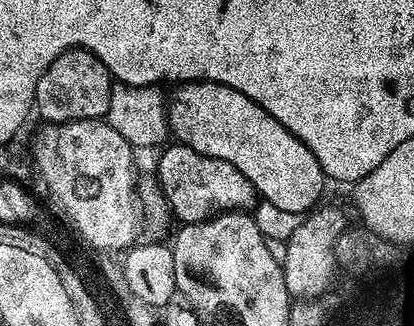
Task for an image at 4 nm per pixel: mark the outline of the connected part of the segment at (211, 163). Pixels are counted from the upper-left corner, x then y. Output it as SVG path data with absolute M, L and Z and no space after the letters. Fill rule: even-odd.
M175 141L172 144L172 147L164 146L159 151L164 150L159 155L157 182L163 196L167 198L168 207L178 218L180 215L183 223L200 223L224 211L246 212L256 202L255 187L249 177L241 173L241 169L233 169L229 161L205 157L181 142Z

